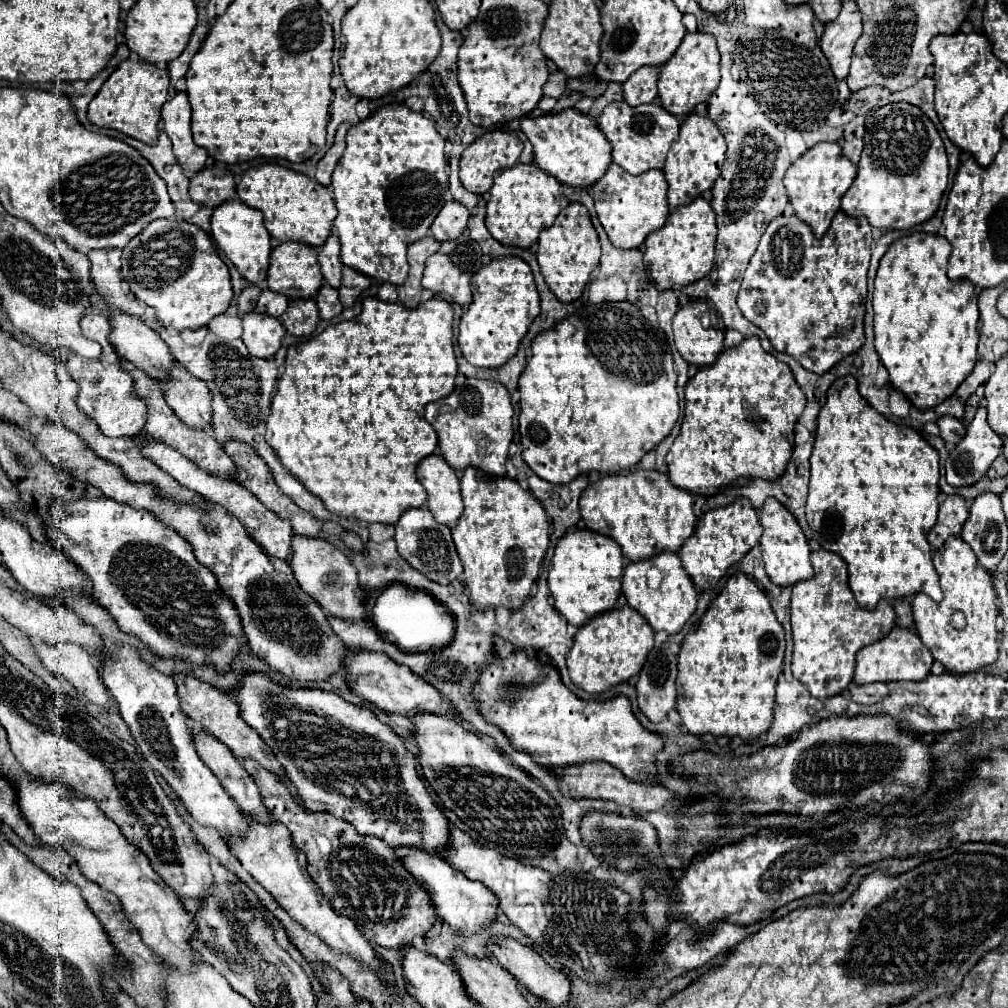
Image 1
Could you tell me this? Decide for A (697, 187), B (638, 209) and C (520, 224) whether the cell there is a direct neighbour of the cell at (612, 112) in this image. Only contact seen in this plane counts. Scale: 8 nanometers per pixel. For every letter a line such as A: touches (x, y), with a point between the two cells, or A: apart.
A: touches (671, 143)
B: touches (634, 174)
C: apart

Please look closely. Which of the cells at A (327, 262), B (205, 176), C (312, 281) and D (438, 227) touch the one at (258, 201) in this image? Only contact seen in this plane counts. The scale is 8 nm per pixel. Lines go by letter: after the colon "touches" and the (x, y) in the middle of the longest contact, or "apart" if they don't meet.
A: touches (325, 240)
B: touches (235, 188)
C: touches (301, 242)
D: apart

